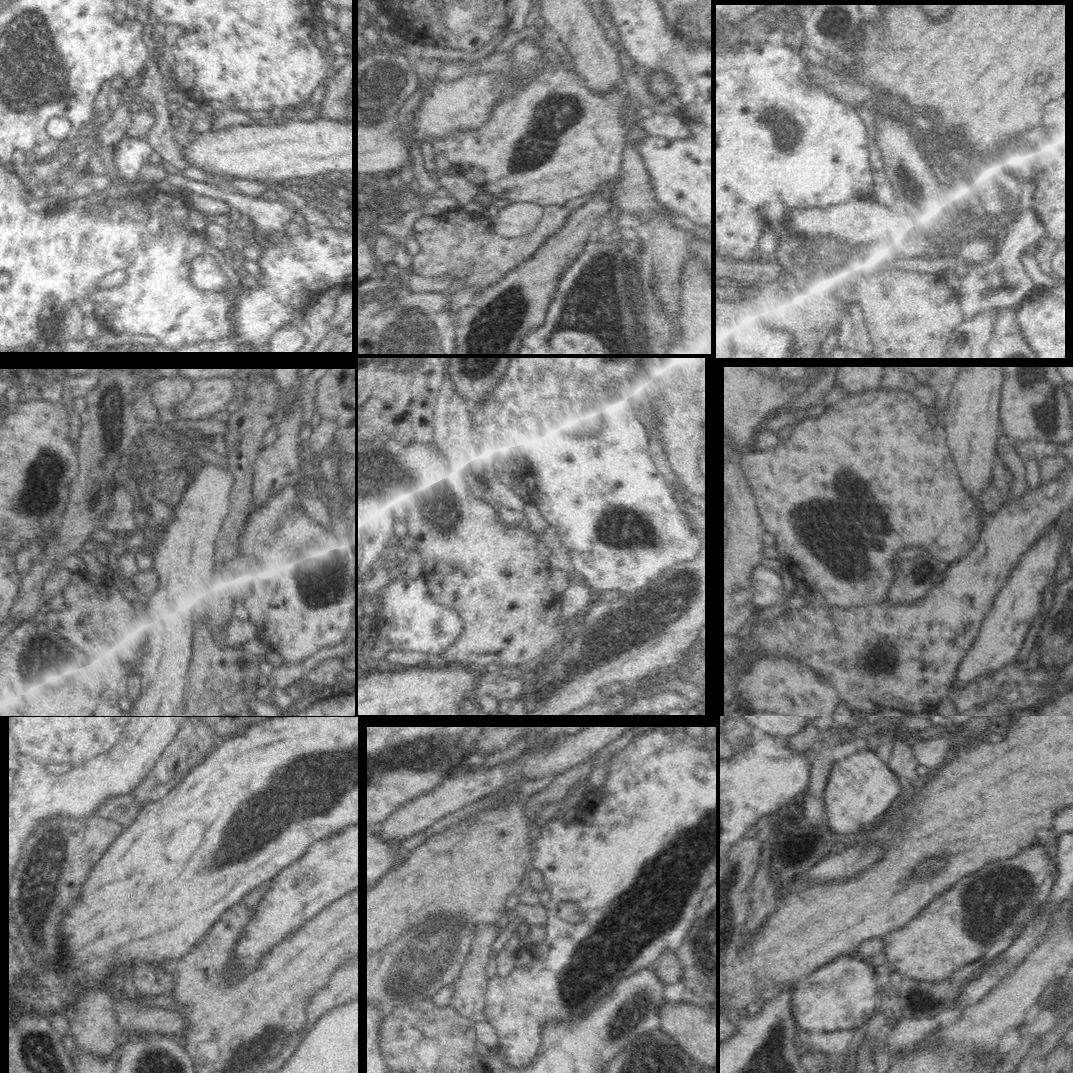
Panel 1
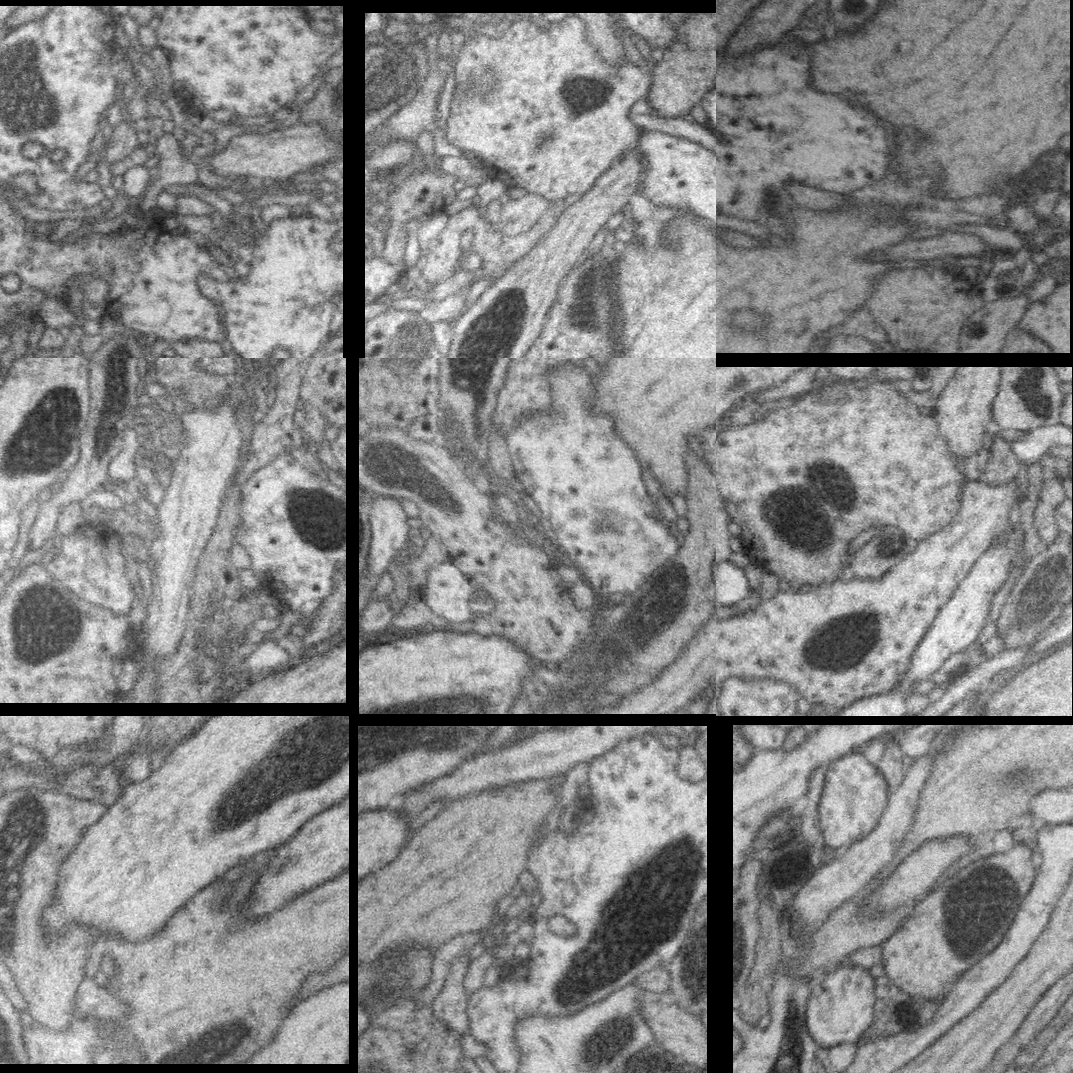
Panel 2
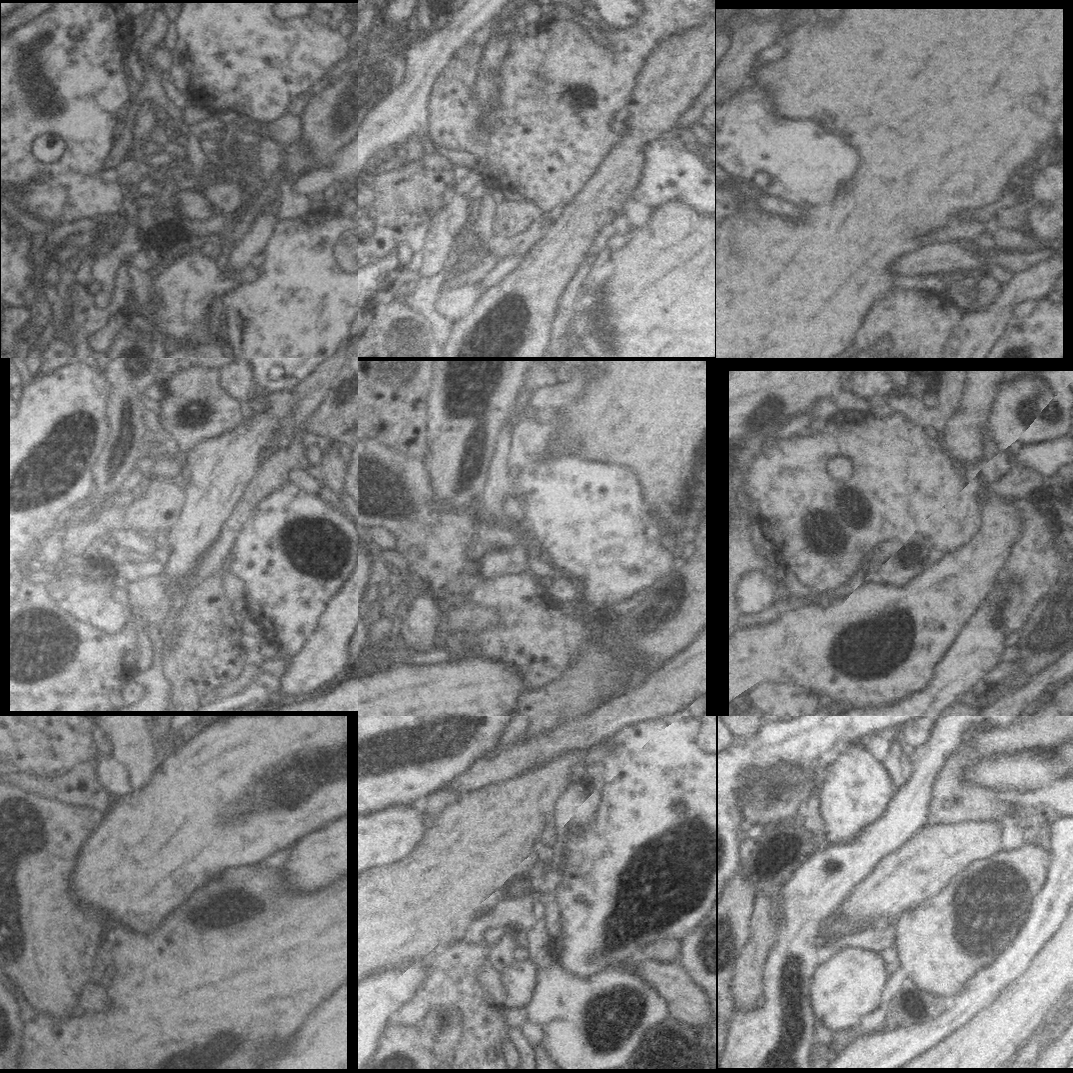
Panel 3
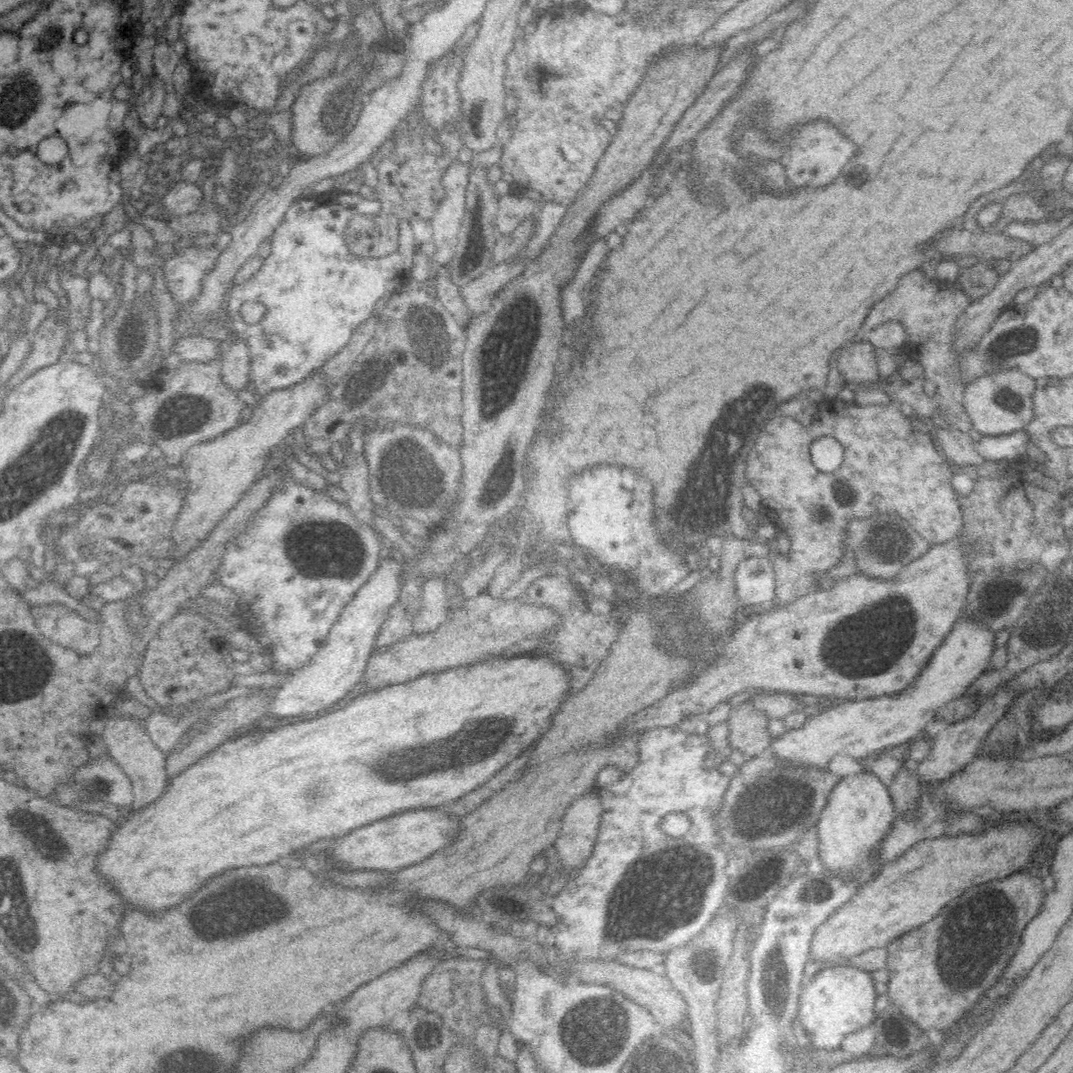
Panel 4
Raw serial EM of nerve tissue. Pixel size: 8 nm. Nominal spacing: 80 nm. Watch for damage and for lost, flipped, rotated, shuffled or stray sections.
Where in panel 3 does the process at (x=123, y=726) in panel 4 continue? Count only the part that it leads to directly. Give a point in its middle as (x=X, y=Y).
(x=126, y=723)

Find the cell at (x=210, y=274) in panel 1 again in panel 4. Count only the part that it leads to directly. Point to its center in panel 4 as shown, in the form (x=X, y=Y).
(x=317, y=290)

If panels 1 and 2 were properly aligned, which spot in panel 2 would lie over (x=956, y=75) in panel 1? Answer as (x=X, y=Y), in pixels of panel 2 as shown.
(x=983, y=83)

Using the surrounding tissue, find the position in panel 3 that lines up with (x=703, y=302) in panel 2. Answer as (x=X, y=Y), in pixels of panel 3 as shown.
(x=708, y=308)

